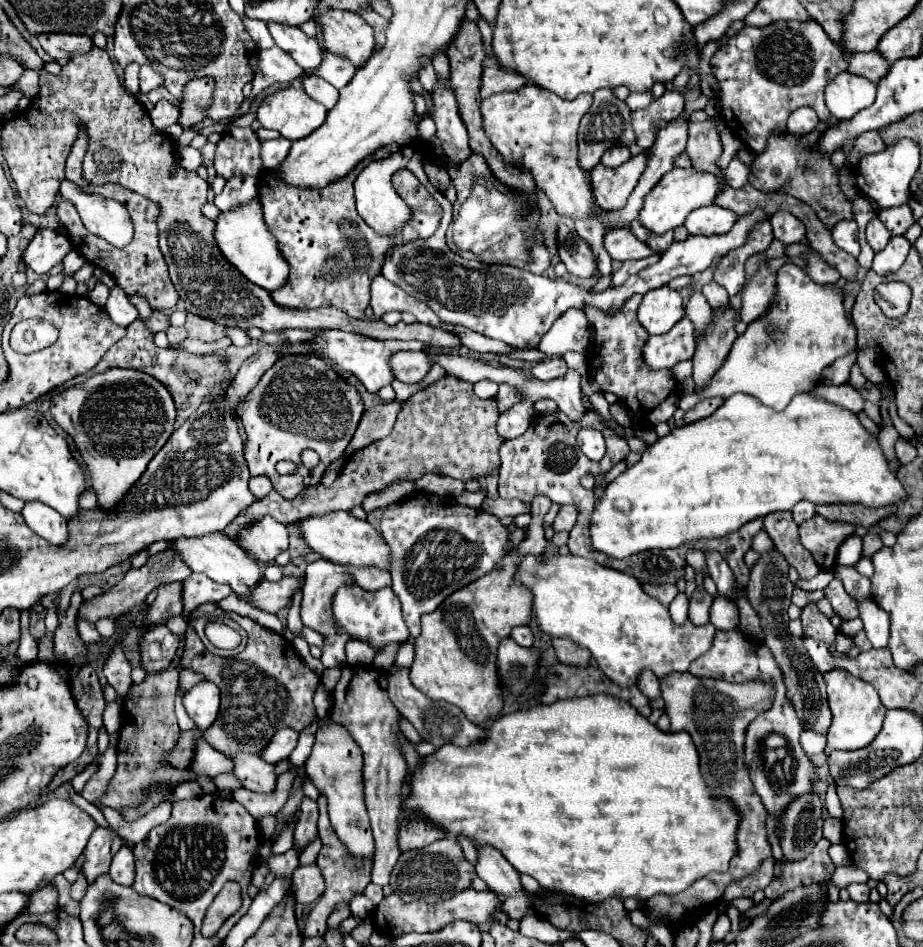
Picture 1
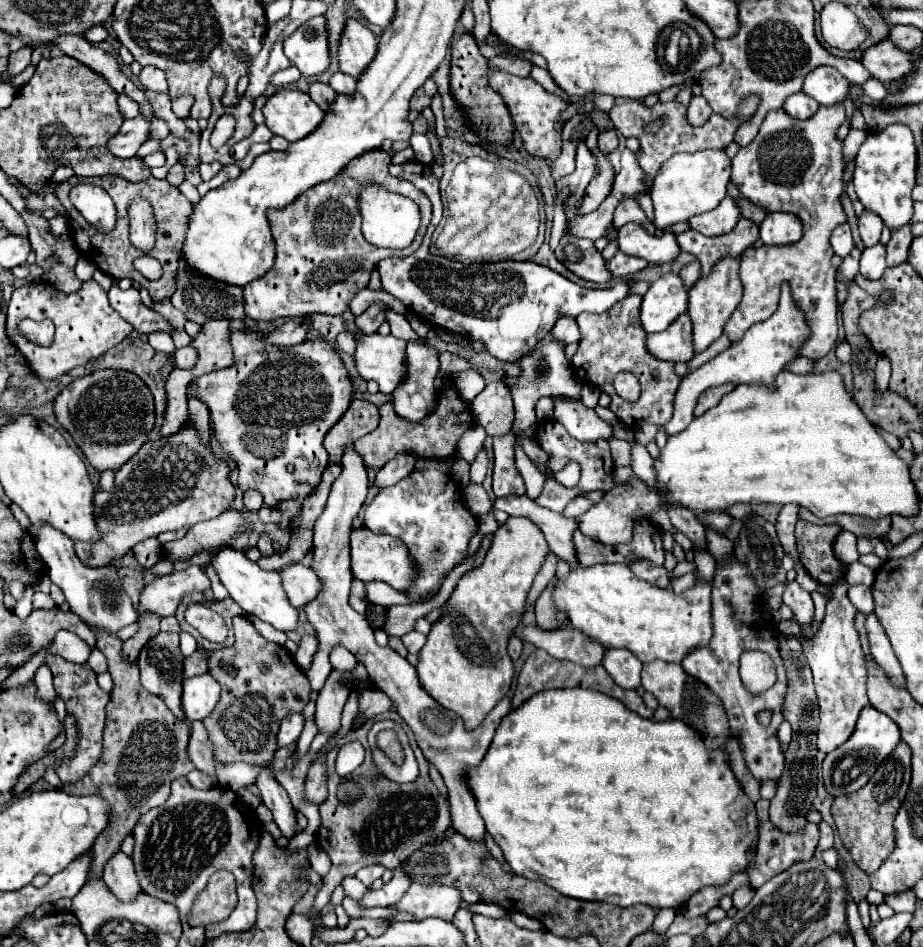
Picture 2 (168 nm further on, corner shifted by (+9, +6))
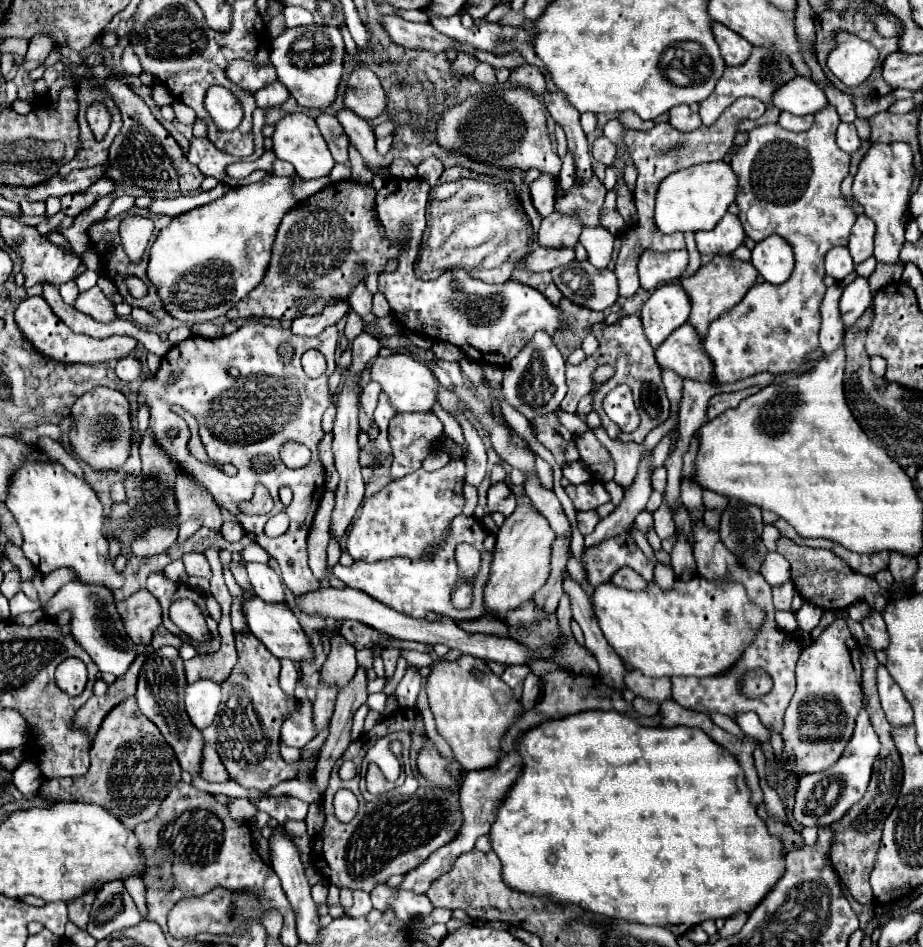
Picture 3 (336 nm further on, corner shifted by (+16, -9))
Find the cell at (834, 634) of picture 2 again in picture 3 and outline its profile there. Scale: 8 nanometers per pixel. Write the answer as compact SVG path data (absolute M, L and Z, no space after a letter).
M834 620L822 634L802 650L796 664L796 692L790 700L784 718L784 754L782 770L786 770L786 758L796 756L794 772L814 774L830 768L844 752L848 744L854 720L862 708L862 690L860 690L860 644L852 638L844 620Z

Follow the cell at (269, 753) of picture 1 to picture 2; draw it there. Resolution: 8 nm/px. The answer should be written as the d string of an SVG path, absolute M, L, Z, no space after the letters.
M293 713L293 715L287 715L283 721L281 721L281 727L279 727L279 745L281 747L287 747L291 743L295 743L303 731L303 725L305 725L305 719L303 719L303 713Z

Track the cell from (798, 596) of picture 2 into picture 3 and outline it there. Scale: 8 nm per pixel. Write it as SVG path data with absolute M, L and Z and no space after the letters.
M786 582L782 586L776 586L772 588L772 594L774 594L774 608L776 610L786 610L790 612L792 610L792 596L794 596L794 584L792 582Z

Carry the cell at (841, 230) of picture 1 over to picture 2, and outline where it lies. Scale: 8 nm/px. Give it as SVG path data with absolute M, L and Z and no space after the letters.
M845 223L845 225L839 225L833 235L831 235L831 247L835 251L835 255L839 257L847 257L853 249L853 235L851 235L851 227Z

